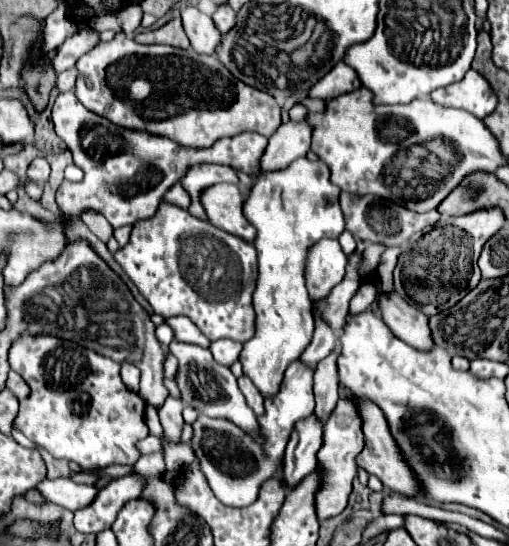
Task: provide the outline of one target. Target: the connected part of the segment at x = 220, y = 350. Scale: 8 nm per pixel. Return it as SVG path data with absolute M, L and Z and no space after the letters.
M222 339L222 341L210 343L210 351L212 351L214 359L216 359L220 365L230 367L232 363L238 361L238 355L240 355L240 351L242 351L242 343L232 341L232 339Z

